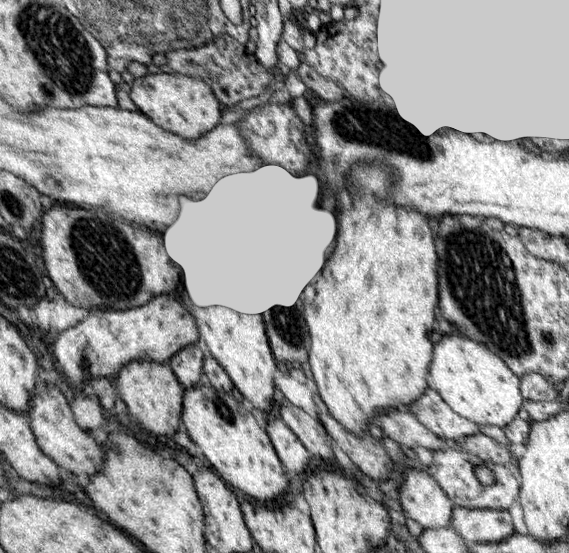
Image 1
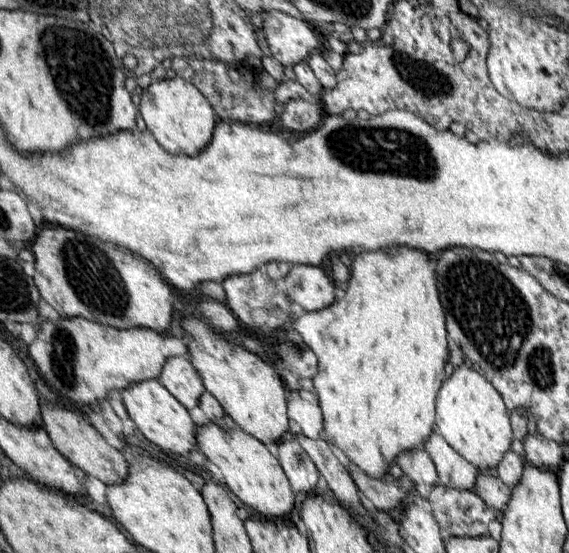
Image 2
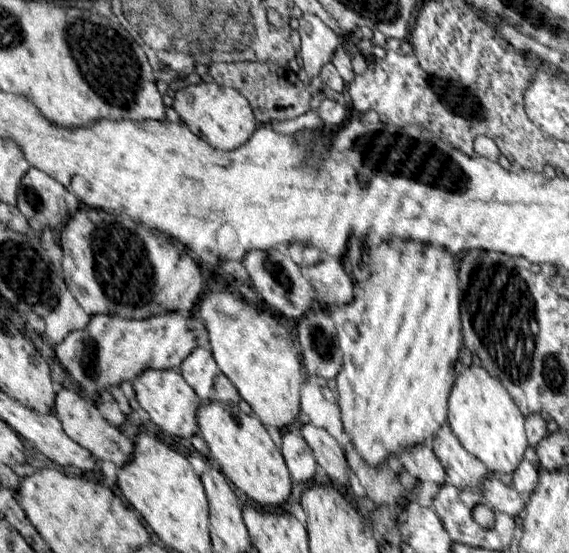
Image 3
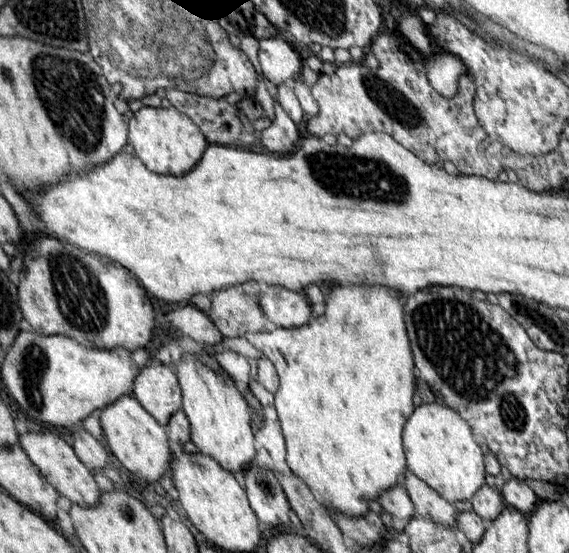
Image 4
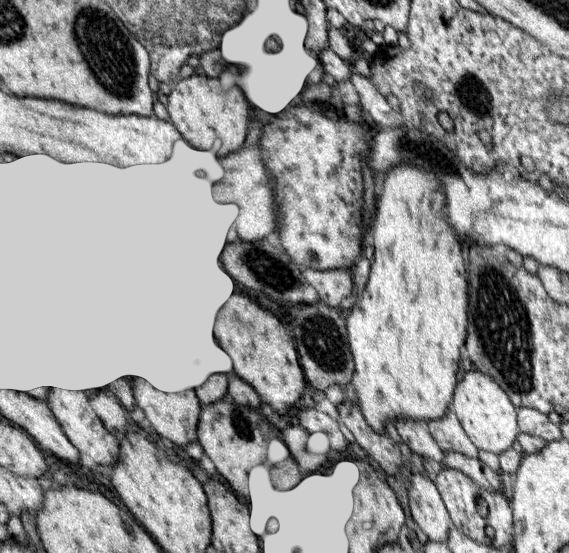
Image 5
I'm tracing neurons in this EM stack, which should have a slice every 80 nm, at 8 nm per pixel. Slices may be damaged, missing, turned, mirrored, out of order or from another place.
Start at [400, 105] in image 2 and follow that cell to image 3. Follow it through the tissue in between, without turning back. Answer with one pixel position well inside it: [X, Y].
[464, 83]

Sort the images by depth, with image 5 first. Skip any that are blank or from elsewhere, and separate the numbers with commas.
5, 1, 3, 2, 4

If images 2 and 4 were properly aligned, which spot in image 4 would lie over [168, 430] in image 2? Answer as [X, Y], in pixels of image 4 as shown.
[136, 450]

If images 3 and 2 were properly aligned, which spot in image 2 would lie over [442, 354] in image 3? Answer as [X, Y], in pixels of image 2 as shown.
[430, 353]

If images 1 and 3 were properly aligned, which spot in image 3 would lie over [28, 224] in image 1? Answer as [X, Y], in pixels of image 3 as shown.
[52, 224]

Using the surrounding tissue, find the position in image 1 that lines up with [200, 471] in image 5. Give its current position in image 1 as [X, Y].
[186, 457]

